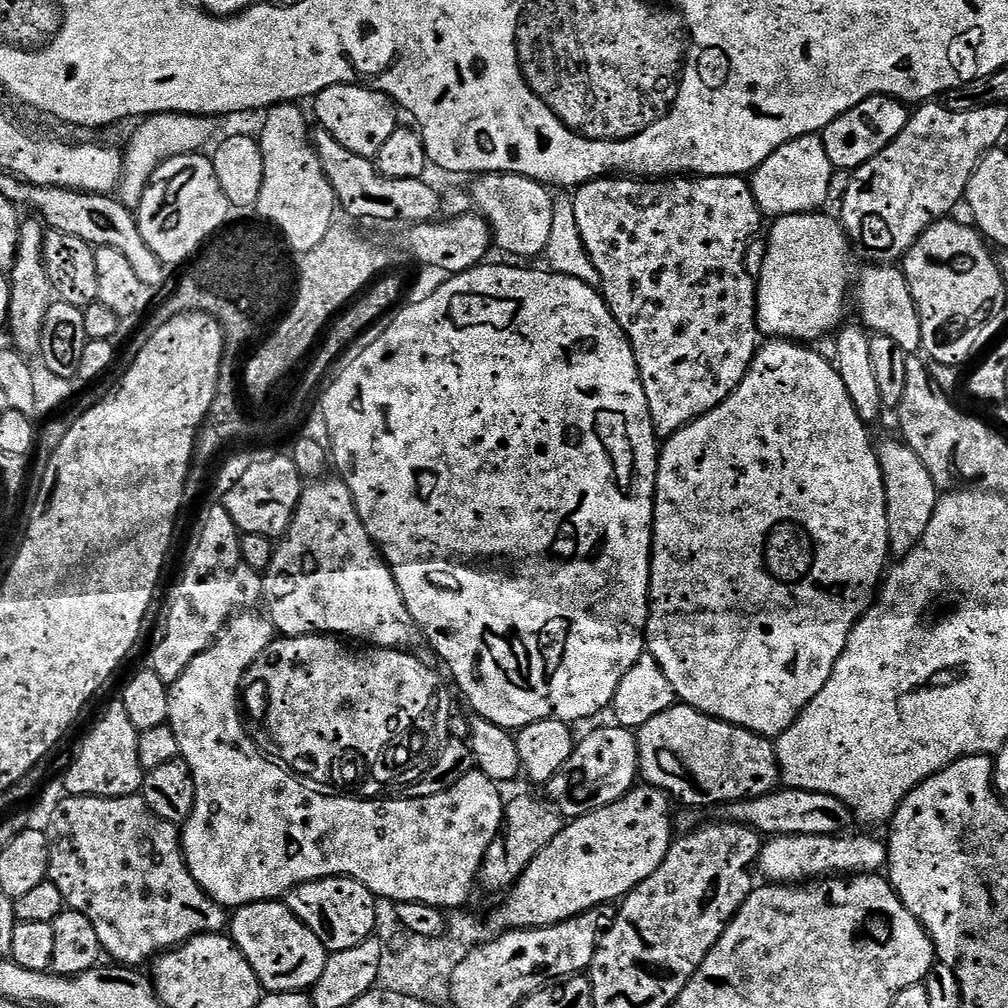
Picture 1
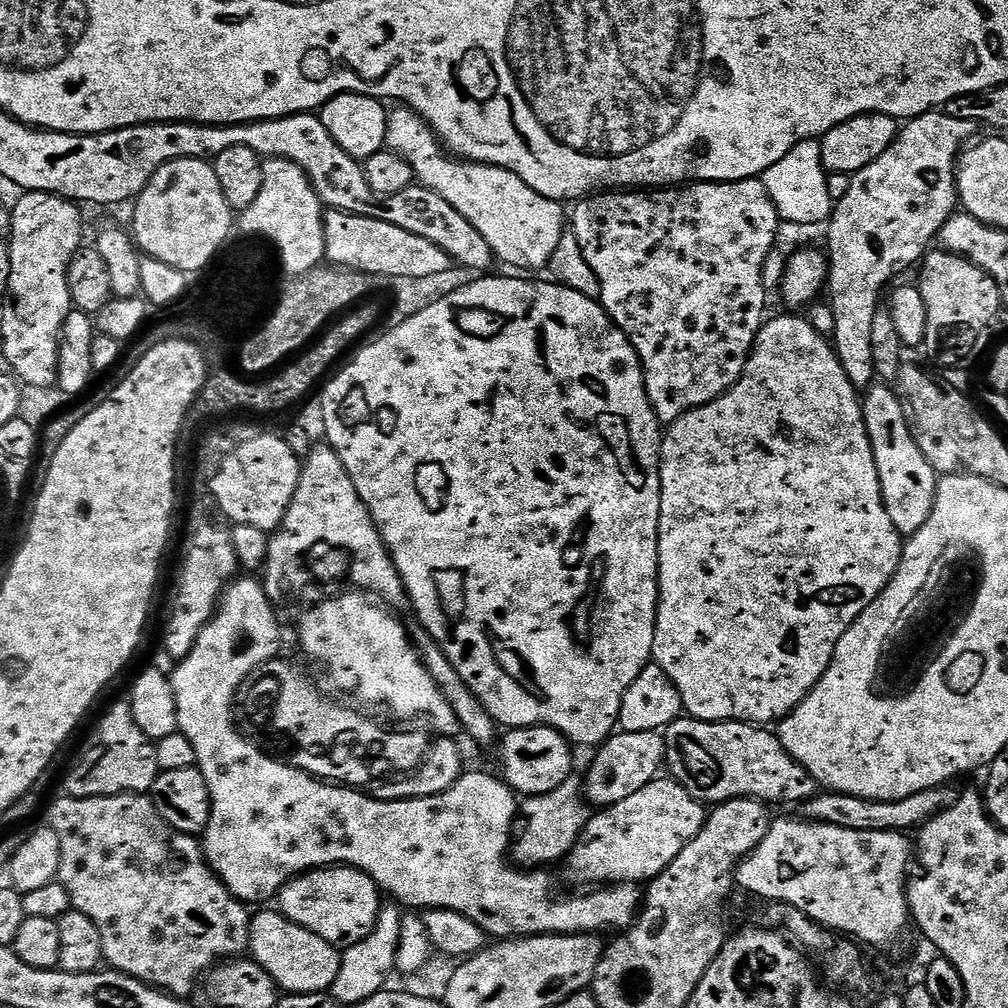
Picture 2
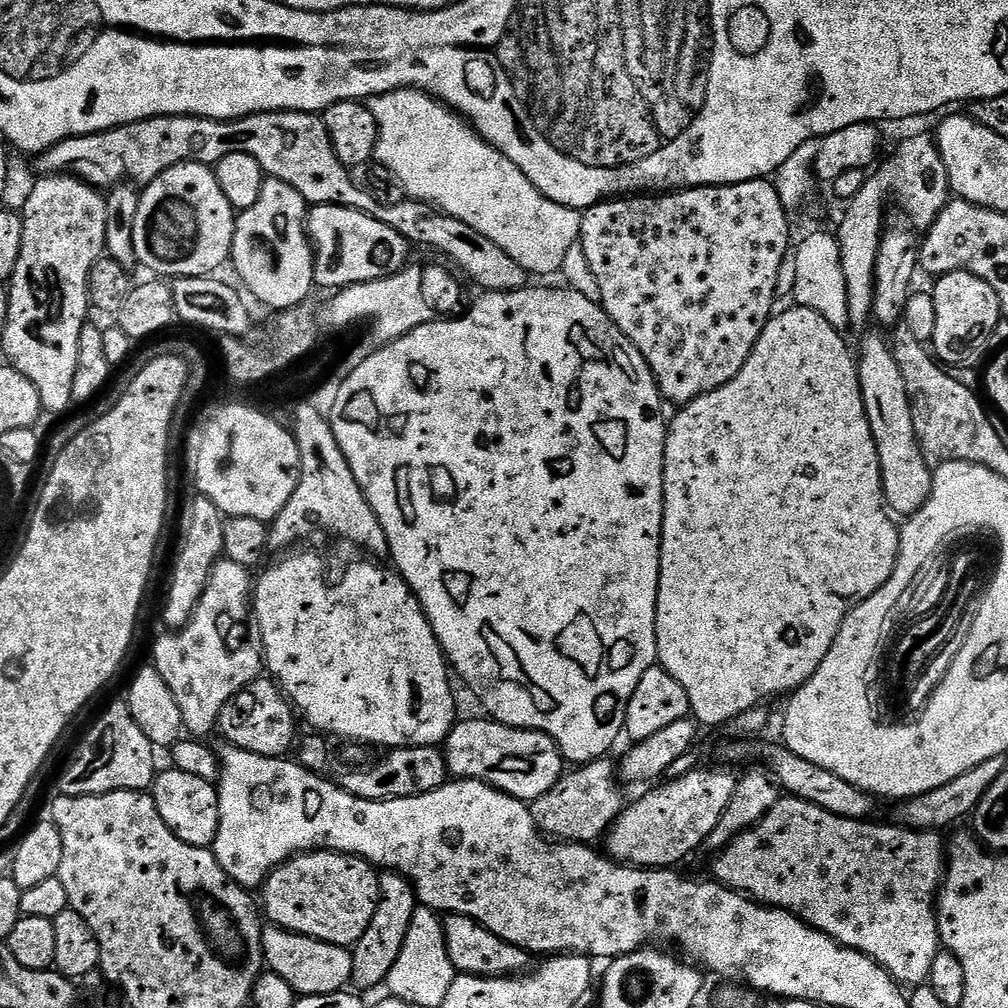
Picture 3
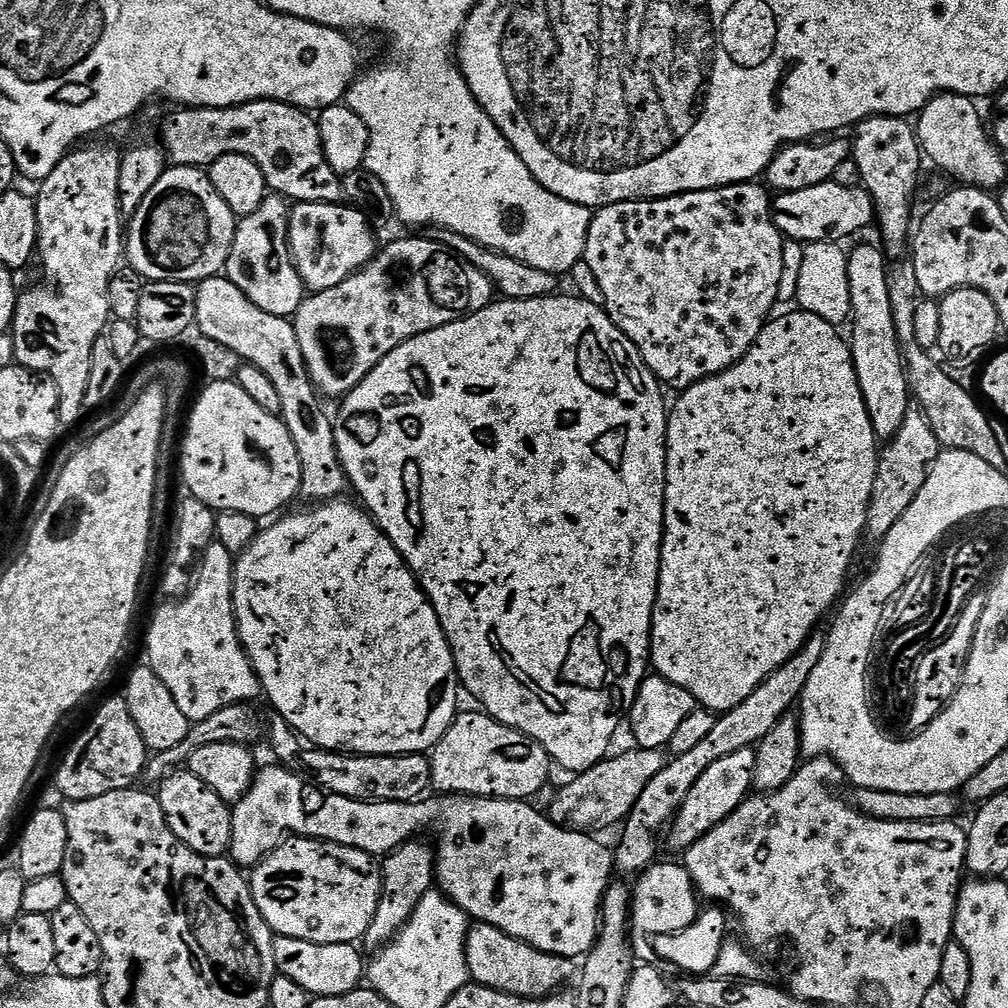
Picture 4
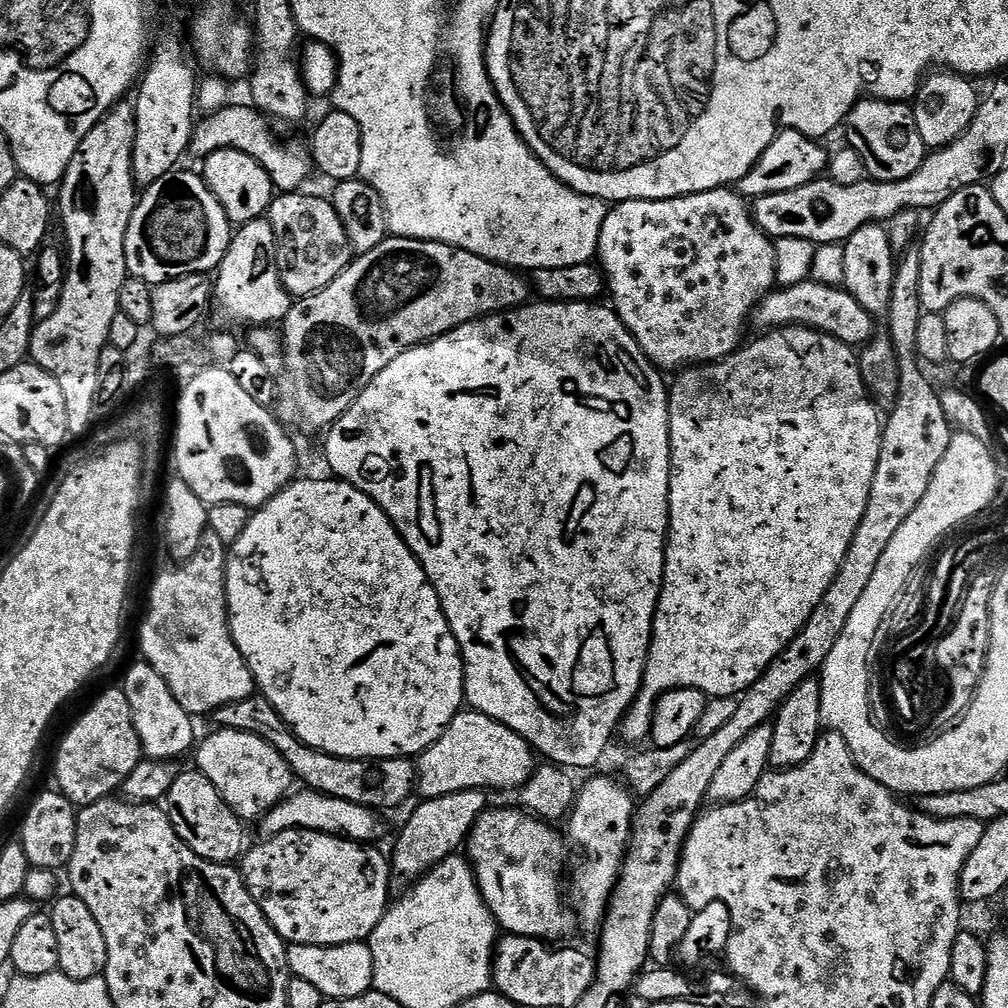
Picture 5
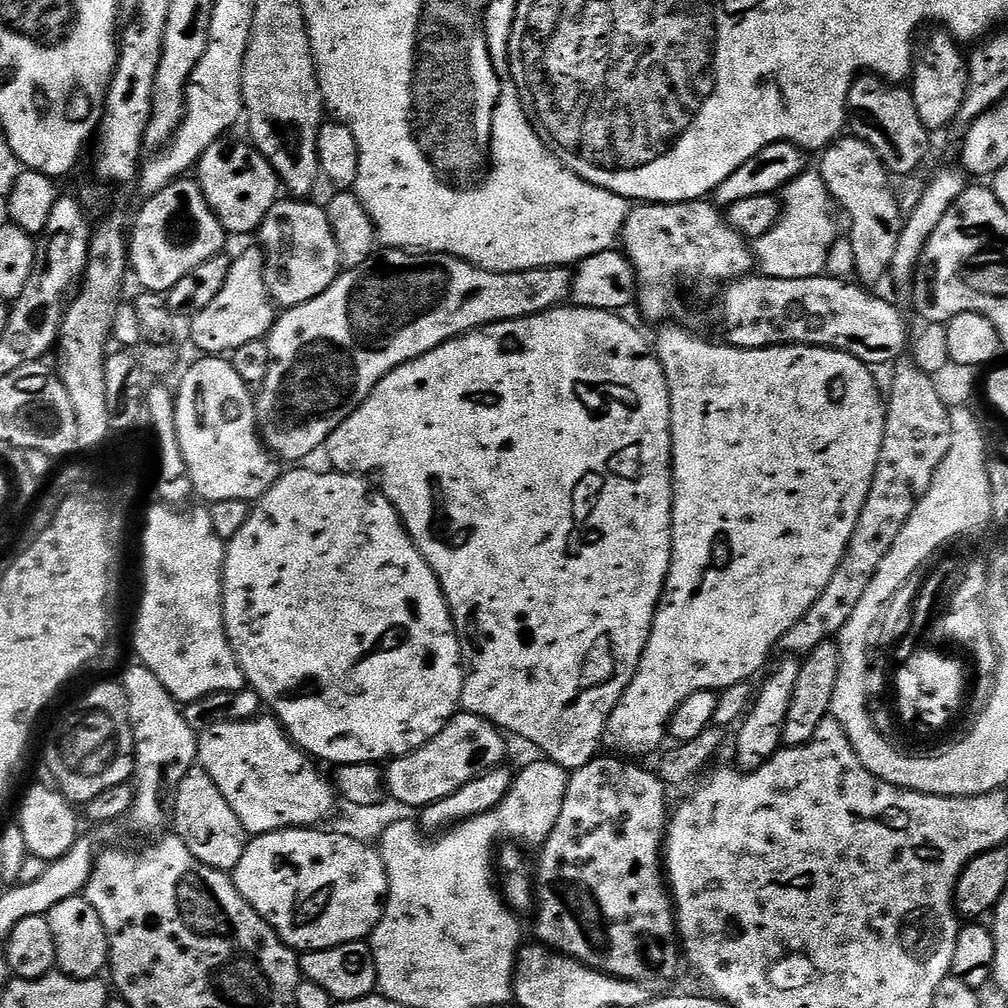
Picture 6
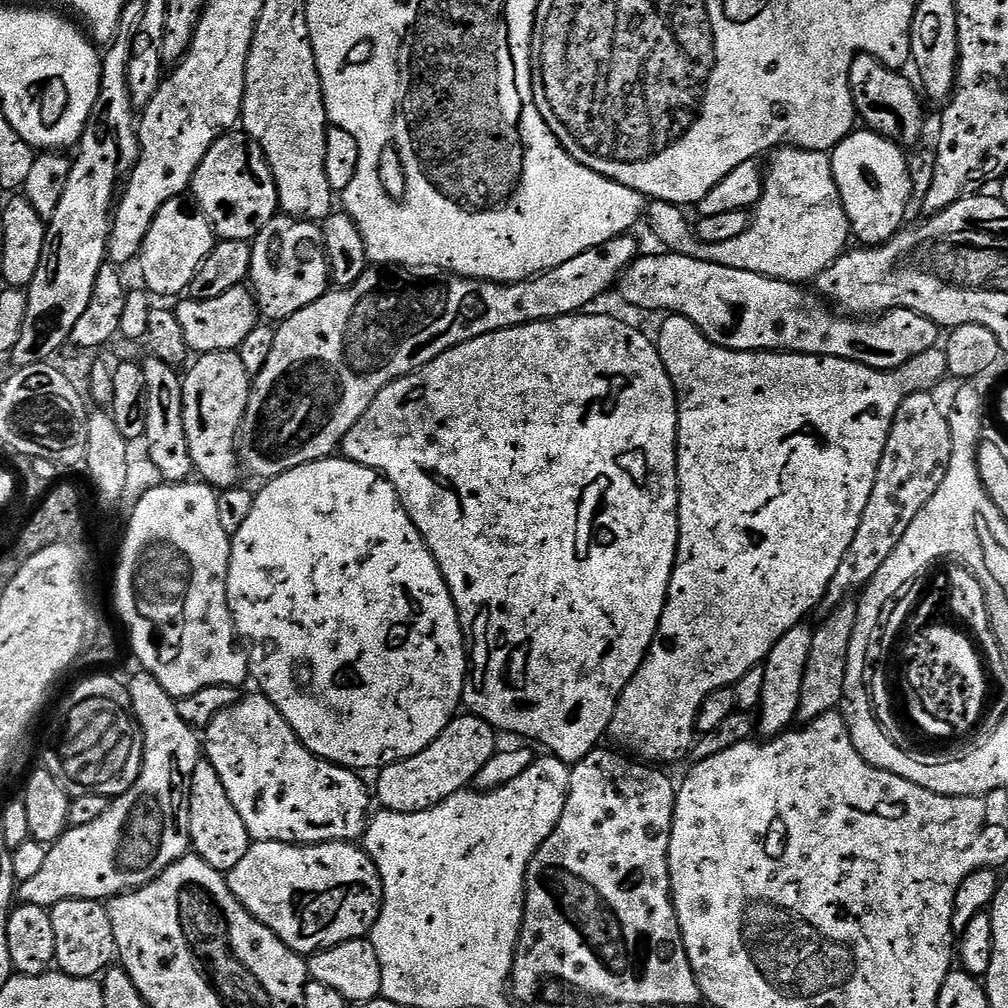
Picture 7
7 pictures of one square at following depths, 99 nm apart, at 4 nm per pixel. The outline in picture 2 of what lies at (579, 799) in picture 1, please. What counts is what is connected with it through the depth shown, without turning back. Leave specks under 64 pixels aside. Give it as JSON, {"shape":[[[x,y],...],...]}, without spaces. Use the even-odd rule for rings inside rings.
{"shape":[[[633,731],[613,733],[599,745],[598,754],[595,756],[587,774],[584,777],[584,793],[587,801],[598,808],[605,808],[610,805],[616,805],[618,802],[630,795],[637,793],[643,786],[646,786],[650,781],[657,779],[657,776],[663,769],[665,756],[665,742],[663,735],[660,732],[643,731],[635,733]]]}

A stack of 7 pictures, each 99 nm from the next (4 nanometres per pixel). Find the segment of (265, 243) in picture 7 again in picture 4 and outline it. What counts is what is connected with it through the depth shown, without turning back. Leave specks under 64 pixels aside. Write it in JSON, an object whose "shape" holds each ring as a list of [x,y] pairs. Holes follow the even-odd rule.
{"shape":[[[293,203],[288,214],[288,245],[305,289],[315,294],[336,288],[369,264],[378,251],[372,231],[374,228],[368,217],[347,203]]]}

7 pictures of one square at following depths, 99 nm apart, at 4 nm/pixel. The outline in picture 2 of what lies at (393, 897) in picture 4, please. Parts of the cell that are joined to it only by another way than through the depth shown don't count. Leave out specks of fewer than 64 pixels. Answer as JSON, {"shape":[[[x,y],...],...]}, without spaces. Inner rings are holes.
{"shape":[[[388,902],[380,909],[380,917],[376,919],[374,930],[362,938],[354,946],[343,949],[340,965],[338,966],[338,978],[334,978],[330,994],[337,1005],[354,1006],[358,1002],[366,1002],[374,994],[385,991],[388,975],[396,968],[396,955],[398,954],[398,934],[402,934],[400,919],[402,912],[395,903]]]}

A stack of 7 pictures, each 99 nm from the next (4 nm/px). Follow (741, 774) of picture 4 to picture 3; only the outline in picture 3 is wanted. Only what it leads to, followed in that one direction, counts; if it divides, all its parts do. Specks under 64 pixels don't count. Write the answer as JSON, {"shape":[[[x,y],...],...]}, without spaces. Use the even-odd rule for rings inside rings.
{"shape":[[[700,771],[669,779],[669,784],[646,793],[633,804],[631,801],[606,833],[607,855],[633,868],[672,868],[695,848],[703,849],[714,826],[726,814],[730,798],[734,798],[737,777],[728,772]]]}

